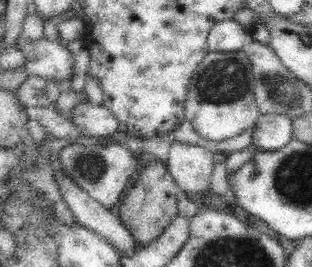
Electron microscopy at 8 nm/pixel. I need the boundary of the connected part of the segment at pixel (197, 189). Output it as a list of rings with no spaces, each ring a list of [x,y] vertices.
[[[175,141],[166,160],[168,172],[180,193],[199,203],[209,191],[209,178],[215,162],[212,152],[201,146]]]

